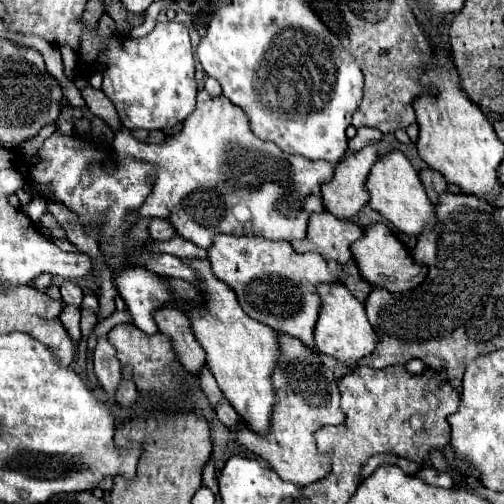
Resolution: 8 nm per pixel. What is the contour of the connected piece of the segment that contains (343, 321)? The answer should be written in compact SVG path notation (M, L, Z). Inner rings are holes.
M342 282L320 284L316 288L316 292L320 294L320 300L322 300L320 318L316 320L316 328L314 328L316 348L322 354L334 356L336 360L346 362L346 364L354 364L360 358L372 354L378 338L376 338L374 330L372 330L372 326L370 326L370 322L366 318L364 304L360 304Z

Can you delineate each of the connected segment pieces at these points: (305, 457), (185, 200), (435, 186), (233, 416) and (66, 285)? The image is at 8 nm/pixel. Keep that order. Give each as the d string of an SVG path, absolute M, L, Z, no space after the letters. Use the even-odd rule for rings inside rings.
M276 332L280 338L280 366L272 372L272 386L276 386L276 406L272 408L272 426L268 434L252 434L244 422L238 426L238 440L256 456L264 458L270 468L296 486L306 486L322 480L330 470L330 460L316 450L314 432L324 424L342 424L340 392L334 374L322 364L318 350L308 350L298 338Z
M202 92L198 94L198 106L196 106L194 114L184 122L182 130L176 132L176 134L172 134L172 136L168 136L164 142L160 142L160 144L148 144L134 140L131 131L122 126L115 134L112 148L114 149L116 158L118 158L118 162L122 162L122 160L126 160L126 158L136 158L136 160L140 160L140 162L148 162L148 164L152 164L152 166L156 168L156 172L154 172L154 186L152 186L152 192L150 192L148 198L144 200L142 208L136 210L136 216L138 216L138 212L140 212L140 218L150 218L150 216L164 218L164 220L168 220L168 222L176 228L176 232L178 232L182 238L194 242L194 244L200 246L200 248L210 248L210 246L212 246L212 238L214 238L216 234L262 236L262 238L268 238L268 240L288 240L288 242L290 242L290 240L296 240L296 238L302 240L304 234L306 234L306 226L308 226L308 218L310 218L310 214L312 214L312 212L324 212L324 204L322 204L322 200L320 200L320 184L322 184L324 180L330 180L332 174L334 174L334 166L332 166L330 162L326 162L326 160L312 162L312 160L308 160L308 158L304 158L304 156L300 156L300 158L296 156L296 158L294 158L292 154L282 152L276 144L272 144L272 142L262 142L262 140L260 140L260 138L248 128L248 118L246 118L246 114L244 114L244 110L242 110L240 106L232 104L232 102L230 102L228 98L224 98L224 96L216 96L216 98L212 98L210 94L202 94ZM236 204L246 204L246 206L250 208L252 216L250 216L248 222L238 222L238 220L234 218L232 208L234 208Z
M432 168L420 170L418 176L420 176L420 182L422 182L424 188L426 188L426 194L428 194L430 202L438 202L438 196L440 196L442 192L448 190L448 188L446 188L446 180L444 180L444 176L442 176L440 172L432 170Z
M222 398L216 406L216 414L218 414L218 420L222 424L226 424L228 428L236 428L238 426L238 414L236 410L232 410L232 406L228 406L228 400Z
M68 280L62 282L60 292L62 292L62 298L64 298L66 304L72 304L72 306L80 308L80 304L82 304L80 296L84 296L84 294L80 294L80 286L76 282L68 282Z

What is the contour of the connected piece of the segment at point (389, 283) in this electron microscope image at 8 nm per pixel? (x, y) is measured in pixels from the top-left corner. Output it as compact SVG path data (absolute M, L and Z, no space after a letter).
M380 222L366 228L364 236L352 244L352 254L364 280L368 280L376 288L386 288L388 292L408 292L416 288L428 274L428 268L424 264L418 264L400 244L400 240Z

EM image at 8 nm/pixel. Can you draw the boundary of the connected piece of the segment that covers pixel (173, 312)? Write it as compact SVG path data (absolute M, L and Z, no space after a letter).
M164 306L164 308L156 310L154 318L156 318L158 330L172 338L172 344L174 344L180 364L192 374L202 370L202 366L206 362L206 354L204 354L202 346L198 344L198 340L194 338L190 320L186 318L186 314L178 308Z

